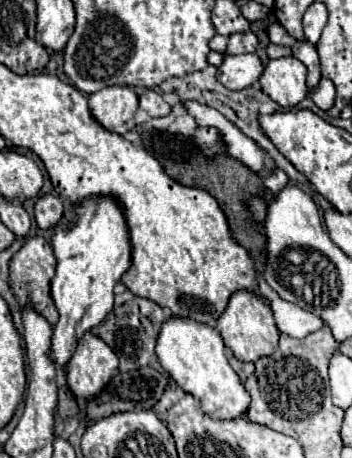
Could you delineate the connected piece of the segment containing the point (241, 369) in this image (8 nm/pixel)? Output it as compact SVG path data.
M228 352L228 360L230 360L230 366L236 370L236 374L240 376L242 382L246 382L246 378L254 372L254 364L246 364L246 362L240 362L232 356L232 352Z

